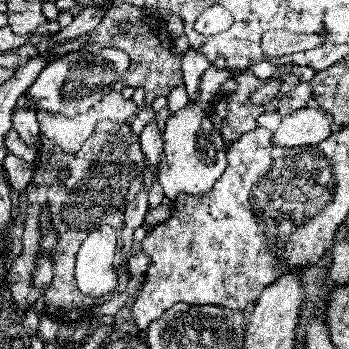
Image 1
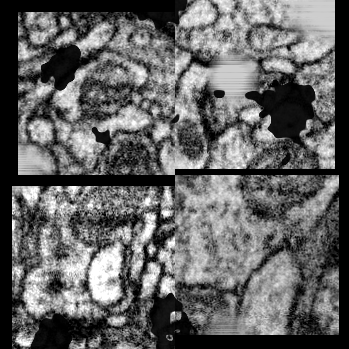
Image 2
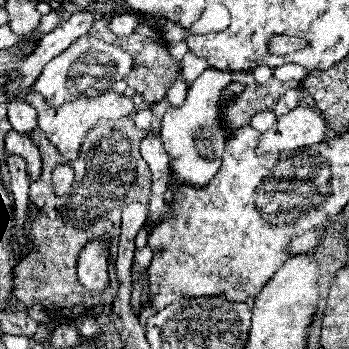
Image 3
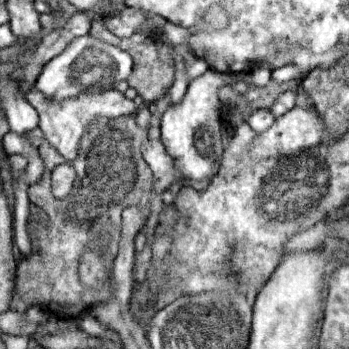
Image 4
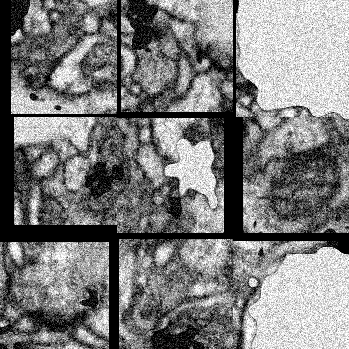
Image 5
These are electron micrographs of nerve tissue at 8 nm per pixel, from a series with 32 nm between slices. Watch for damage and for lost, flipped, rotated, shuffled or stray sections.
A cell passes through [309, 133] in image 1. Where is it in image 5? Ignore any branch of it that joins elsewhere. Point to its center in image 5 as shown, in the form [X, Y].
[303, 134]

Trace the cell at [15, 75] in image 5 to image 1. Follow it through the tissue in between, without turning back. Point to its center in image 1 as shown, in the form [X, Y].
[25, 122]

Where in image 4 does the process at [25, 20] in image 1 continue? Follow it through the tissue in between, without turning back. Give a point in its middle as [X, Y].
[25, 20]

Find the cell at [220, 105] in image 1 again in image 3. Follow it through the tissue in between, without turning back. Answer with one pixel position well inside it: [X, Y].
[256, 98]

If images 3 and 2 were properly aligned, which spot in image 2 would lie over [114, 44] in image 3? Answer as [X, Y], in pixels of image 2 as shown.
[132, 56]

